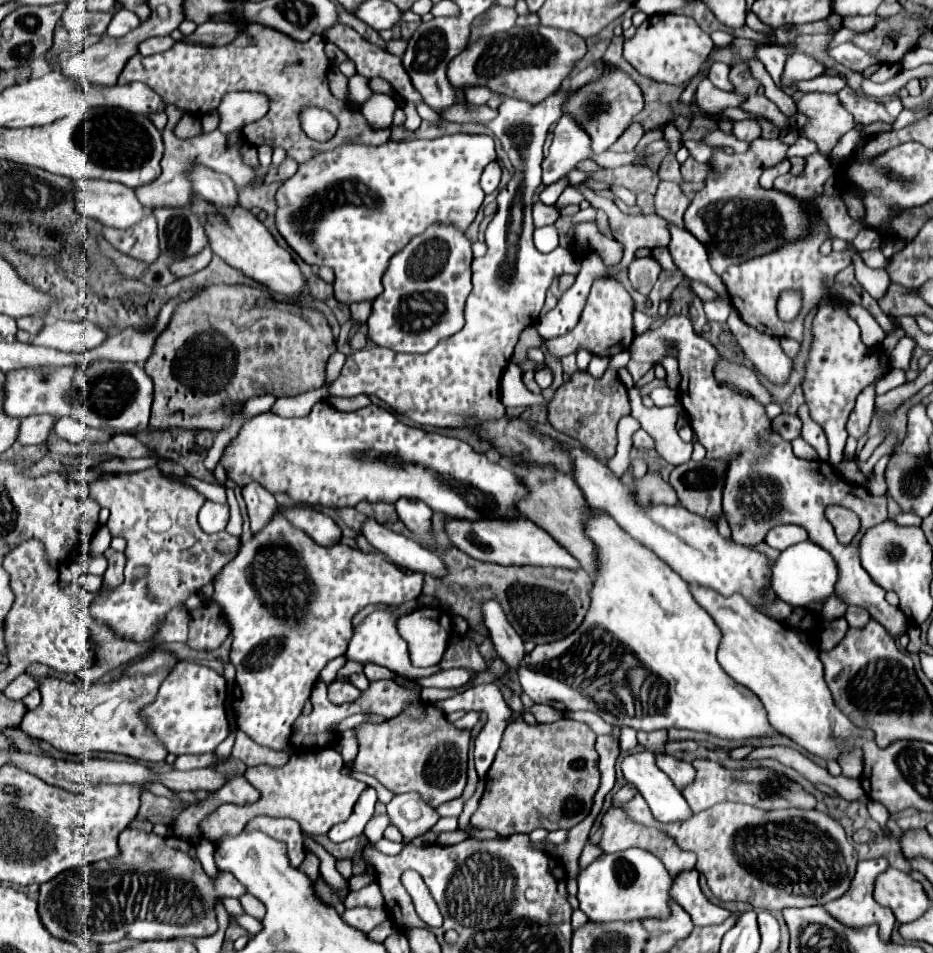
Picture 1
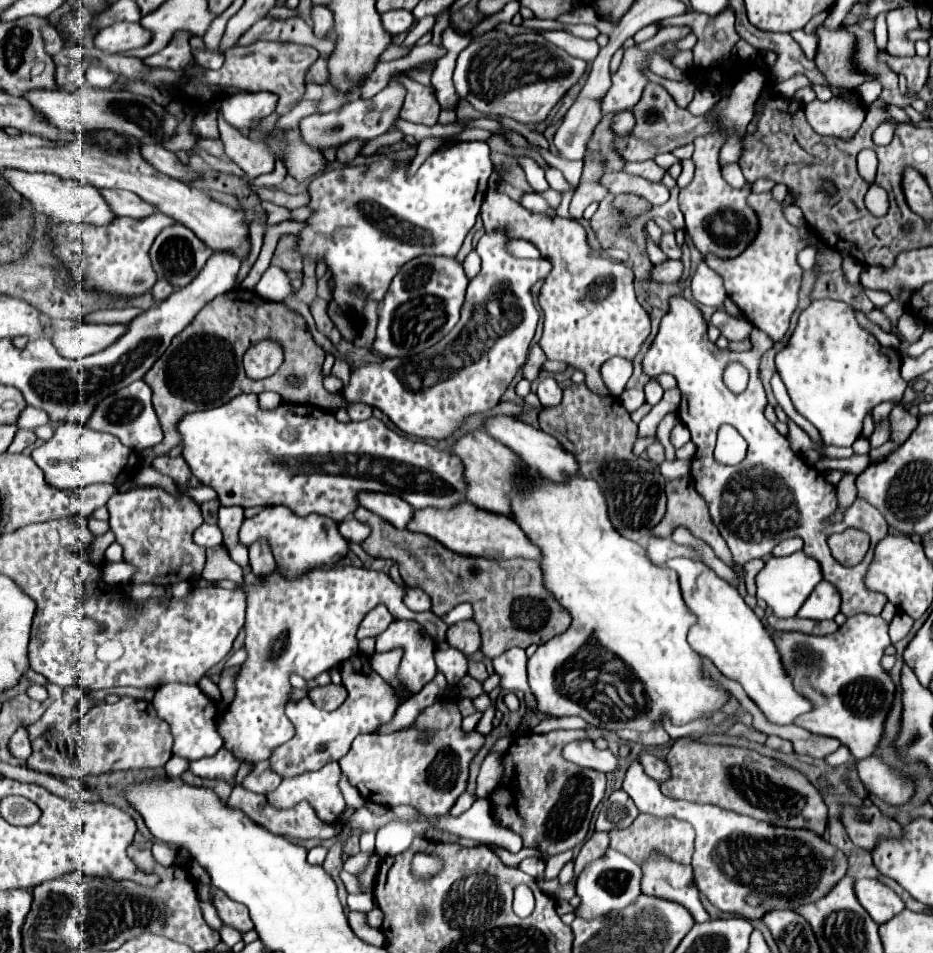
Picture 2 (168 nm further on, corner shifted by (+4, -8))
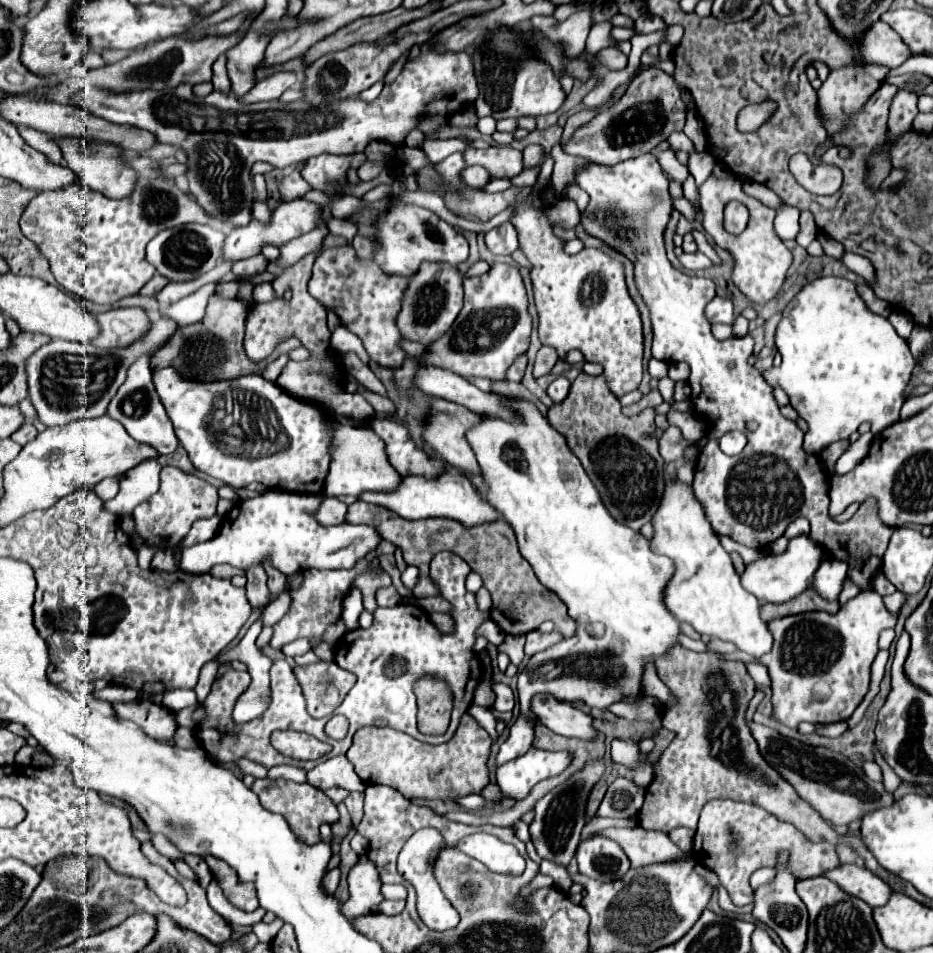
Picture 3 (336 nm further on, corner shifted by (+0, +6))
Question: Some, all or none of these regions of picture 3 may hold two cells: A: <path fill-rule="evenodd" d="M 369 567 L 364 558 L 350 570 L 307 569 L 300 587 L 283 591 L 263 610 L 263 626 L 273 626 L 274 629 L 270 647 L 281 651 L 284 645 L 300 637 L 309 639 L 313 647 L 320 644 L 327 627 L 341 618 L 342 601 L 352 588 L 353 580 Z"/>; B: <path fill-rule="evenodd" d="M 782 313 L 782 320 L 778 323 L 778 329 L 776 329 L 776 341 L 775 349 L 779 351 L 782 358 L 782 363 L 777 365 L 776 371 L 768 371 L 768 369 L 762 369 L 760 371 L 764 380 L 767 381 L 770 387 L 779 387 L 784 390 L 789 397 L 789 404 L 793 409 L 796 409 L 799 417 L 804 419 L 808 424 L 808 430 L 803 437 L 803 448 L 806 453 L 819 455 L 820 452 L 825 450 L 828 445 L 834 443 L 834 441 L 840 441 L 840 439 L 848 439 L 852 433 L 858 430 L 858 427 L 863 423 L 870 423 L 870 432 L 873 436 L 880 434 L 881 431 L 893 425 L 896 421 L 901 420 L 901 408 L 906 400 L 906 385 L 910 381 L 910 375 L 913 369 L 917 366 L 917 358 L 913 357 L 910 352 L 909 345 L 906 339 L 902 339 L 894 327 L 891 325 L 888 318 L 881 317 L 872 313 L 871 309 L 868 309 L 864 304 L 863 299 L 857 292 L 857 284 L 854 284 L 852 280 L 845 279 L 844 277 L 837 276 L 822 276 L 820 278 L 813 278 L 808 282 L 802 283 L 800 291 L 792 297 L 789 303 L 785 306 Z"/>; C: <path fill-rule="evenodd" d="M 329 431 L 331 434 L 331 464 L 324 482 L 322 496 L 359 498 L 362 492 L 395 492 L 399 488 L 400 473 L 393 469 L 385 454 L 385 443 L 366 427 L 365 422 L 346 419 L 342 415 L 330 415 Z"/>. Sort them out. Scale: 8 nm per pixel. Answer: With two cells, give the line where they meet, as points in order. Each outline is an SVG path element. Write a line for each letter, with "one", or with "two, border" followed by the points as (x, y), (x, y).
A: two, border (290, 590), (291, 602), (289, 608), (272, 625)
B: one
C: one

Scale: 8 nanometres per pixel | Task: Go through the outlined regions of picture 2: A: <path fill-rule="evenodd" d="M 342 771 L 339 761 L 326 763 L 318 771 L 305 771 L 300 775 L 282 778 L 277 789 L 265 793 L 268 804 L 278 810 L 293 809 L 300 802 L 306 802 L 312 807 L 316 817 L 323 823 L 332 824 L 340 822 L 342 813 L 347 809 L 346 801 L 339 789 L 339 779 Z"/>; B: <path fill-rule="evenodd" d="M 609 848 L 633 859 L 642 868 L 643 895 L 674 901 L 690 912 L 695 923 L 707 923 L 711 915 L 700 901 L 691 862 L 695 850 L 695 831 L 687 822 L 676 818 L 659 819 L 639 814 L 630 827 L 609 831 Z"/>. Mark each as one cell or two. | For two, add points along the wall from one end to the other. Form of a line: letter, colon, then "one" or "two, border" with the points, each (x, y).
A: one
B: two, border (641, 865), (650, 854), (655, 852), (681, 864), (690, 865)

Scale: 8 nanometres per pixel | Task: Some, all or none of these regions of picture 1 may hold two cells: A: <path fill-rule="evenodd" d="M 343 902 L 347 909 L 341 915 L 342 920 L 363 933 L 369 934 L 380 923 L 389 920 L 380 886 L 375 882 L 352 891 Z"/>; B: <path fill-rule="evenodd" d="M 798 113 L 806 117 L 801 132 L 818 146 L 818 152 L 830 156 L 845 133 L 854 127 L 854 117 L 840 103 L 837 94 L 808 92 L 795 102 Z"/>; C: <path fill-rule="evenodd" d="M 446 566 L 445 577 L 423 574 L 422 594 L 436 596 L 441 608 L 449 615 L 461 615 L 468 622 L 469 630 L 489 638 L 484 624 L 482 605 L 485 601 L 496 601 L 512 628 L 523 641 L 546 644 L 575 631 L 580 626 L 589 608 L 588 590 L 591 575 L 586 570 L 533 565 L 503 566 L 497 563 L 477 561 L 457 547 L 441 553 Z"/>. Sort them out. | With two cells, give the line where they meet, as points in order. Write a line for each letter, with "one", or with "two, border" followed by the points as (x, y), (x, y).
A: two, border (383, 907), (357, 905), (347, 908)
B: one
C: one

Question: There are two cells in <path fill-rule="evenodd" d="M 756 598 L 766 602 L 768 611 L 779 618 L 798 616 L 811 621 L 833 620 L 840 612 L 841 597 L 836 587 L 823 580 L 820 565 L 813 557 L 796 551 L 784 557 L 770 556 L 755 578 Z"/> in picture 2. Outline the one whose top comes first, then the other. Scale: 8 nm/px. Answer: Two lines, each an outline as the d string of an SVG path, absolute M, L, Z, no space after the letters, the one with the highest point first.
M803 550L784 557L770 556L755 578L756 598L765 601L769 613L776 615L776 617L794 617L797 616L801 605L806 602L806 599L822 580L820 565L816 559L806 555Z
M822 580L797 613L798 618L811 621L833 620L840 612L841 597L836 587Z

